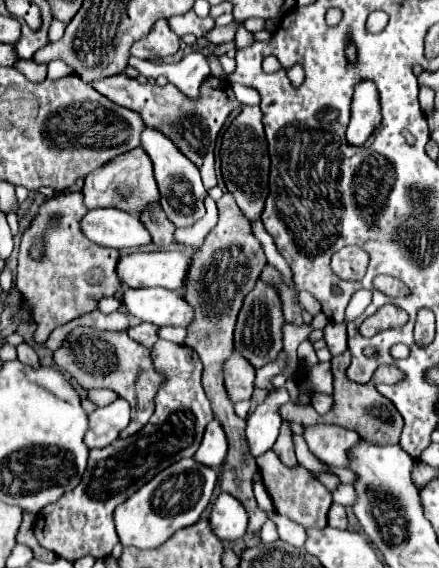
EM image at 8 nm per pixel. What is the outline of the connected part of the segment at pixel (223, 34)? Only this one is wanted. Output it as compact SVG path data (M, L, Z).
M232 21L230 25L226 25L226 27L214 27L208 35L206 35L206 39L210 41L210 43L230 43L230 41L234 41L234 35L236 35L236 29L240 27L242 23L240 21Z

